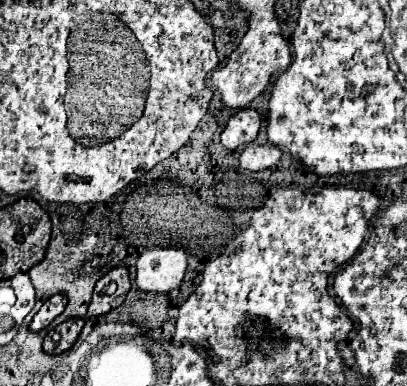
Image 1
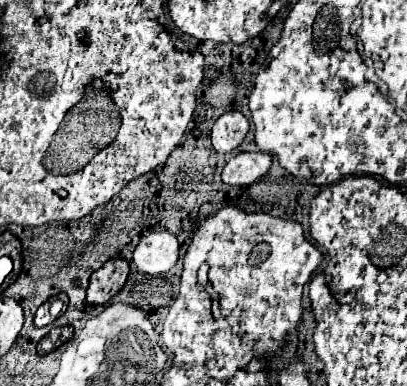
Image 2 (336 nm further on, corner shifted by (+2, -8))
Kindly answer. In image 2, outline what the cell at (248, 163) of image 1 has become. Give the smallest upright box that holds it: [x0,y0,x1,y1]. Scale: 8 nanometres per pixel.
[222,152,272,186]

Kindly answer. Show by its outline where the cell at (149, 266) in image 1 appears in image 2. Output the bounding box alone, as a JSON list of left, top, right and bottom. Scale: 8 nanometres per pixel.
[134,232,180,274]

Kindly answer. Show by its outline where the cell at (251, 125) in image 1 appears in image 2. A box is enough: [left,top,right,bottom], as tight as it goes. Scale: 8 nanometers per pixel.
[210,112,248,154]

